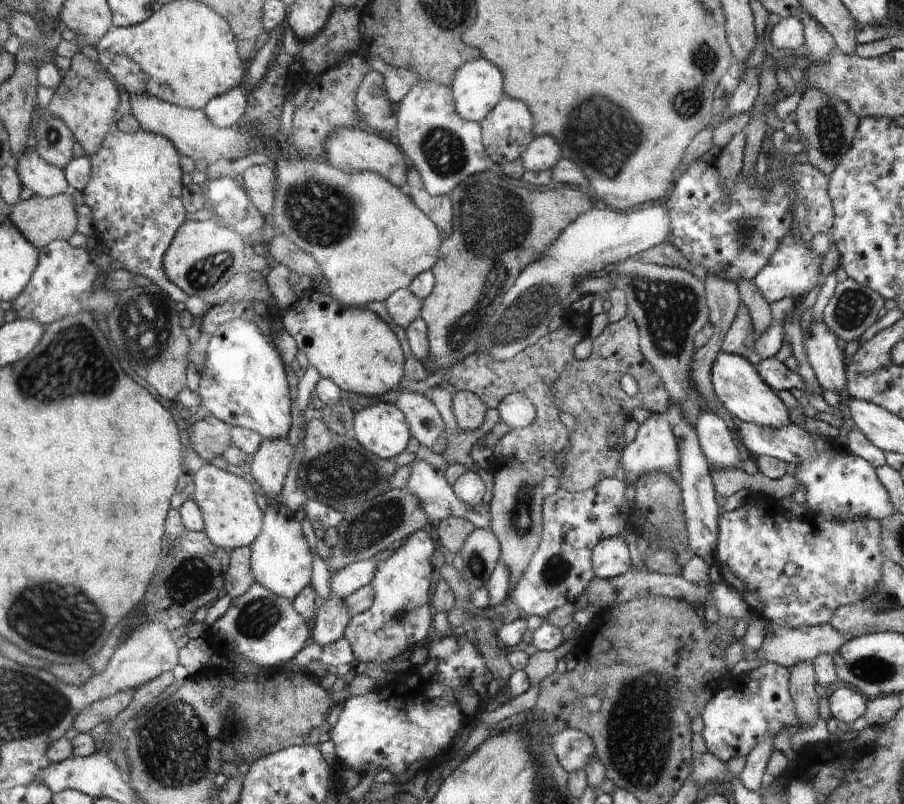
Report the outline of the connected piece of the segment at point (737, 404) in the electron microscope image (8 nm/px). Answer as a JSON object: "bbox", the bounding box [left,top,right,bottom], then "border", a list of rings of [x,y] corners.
{"bbox":[711,352,790,428],"border":[[[720,352],[711,370],[711,382],[718,403],[736,420],[770,428],[790,426],[788,408],[758,373],[751,361],[743,355]]]}

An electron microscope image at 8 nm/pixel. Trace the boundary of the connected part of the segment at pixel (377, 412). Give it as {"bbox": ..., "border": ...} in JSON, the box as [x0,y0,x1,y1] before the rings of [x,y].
{"bbox":[352,402,410,460],"border":[[[380,402],[356,412],[353,418],[353,430],[352,439],[358,439],[364,447],[372,451],[372,454],[386,460],[395,460],[402,450],[406,451],[406,446],[410,442],[406,415],[394,403]]]}

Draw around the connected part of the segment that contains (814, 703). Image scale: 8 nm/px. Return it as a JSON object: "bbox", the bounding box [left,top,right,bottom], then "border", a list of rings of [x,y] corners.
{"bbox":[789,662,818,728],"border":[[[798,662],[789,669],[789,692],[794,712],[803,728],[812,727],[818,720],[818,694],[814,680],[814,662]]]}

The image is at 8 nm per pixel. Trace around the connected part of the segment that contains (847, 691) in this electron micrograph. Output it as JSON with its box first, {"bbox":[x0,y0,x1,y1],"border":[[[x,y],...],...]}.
{"bbox":[828,684,866,724],"border":[[[844,684],[835,685],[828,694],[832,716],[842,722],[852,724],[866,710],[866,700],[857,689]]]}

